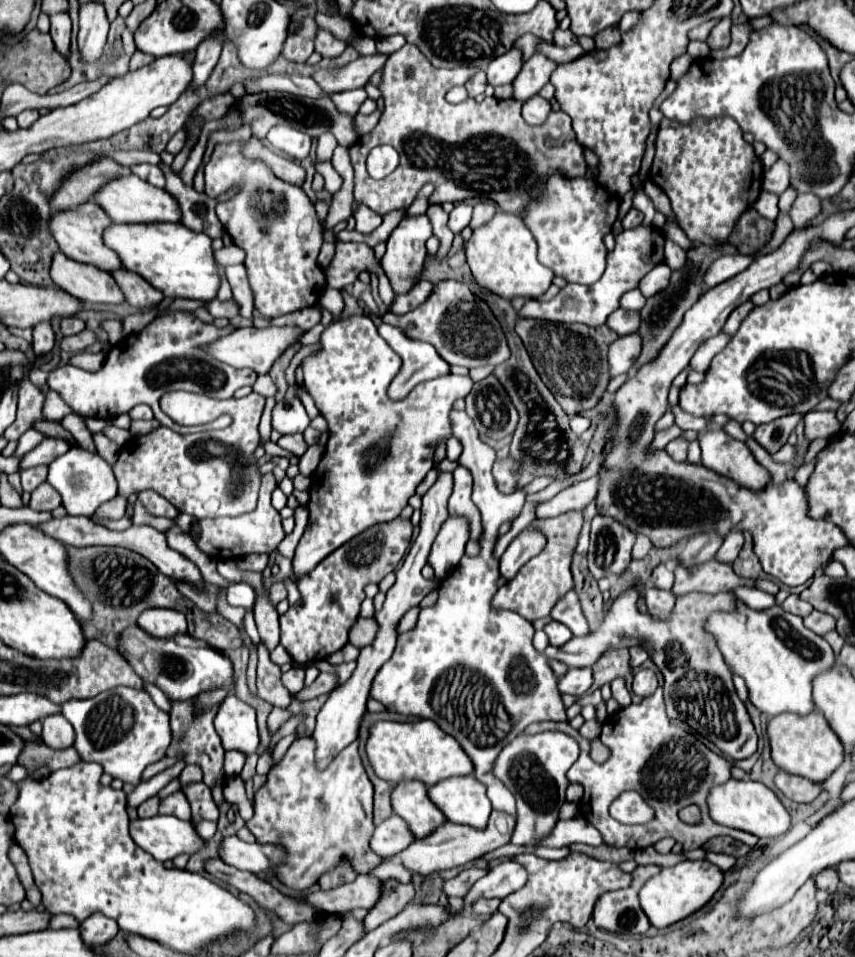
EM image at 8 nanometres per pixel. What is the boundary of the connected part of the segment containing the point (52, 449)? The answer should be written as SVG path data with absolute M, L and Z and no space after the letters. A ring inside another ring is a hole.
M44 438L34 450L30 450L28 454L22 456L20 460L20 472L34 468L34 466L48 466L52 460L56 460L58 456L62 456L64 452L70 450L70 444L66 440L60 438Z

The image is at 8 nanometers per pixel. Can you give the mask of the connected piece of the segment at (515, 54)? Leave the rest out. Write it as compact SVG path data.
M512 48L506 54L502 54L490 62L490 66L486 70L488 84L494 88L504 86L504 84L512 84L514 78L518 76L520 68L522 68L522 54L520 54L520 50Z

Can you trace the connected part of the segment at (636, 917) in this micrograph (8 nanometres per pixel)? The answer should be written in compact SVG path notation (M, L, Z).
M638 866L628 888L604 892L594 906L594 924L616 934L644 934L650 922L638 904L638 890L658 870L658 866Z

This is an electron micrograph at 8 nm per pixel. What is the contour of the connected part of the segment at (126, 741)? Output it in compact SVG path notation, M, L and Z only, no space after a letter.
M118 686L88 700L68 700L62 704L64 718L74 726L78 750L84 762L102 764L104 772L128 784L138 784L142 770L160 760L172 740L168 714L160 710L144 690Z

